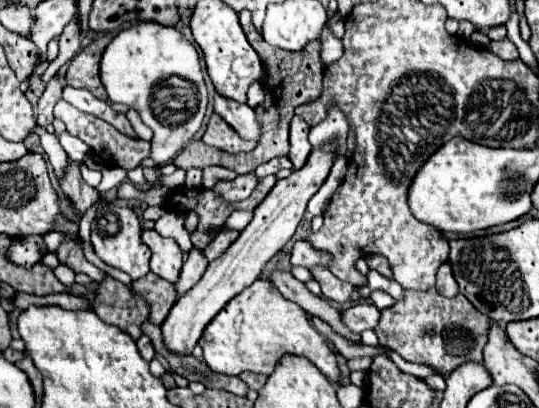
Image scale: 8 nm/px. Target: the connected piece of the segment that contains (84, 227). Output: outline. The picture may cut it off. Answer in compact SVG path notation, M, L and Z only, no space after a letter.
M95 206L87 212L87 216L83 216L79 221L79 232L78 236L82 241L91 243L90 233L91 233L91 220L93 220L93 210L95 210Z

